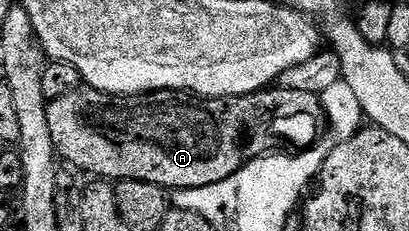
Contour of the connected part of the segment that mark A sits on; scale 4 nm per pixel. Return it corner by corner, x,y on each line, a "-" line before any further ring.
82,85
75,92
67,96
59,96
49,102
47,108
47,128
51,128
51,140
57,149
58,159
70,162
81,170
93,174
97,180
143,180
147,184
159,184
167,192
178,190
190,190
191,188
207,188
207,184
219,184
219,180
227,180
235,176
255,158
264,158
266,154
276,151
286,142
289,148
308,148
318,141
326,133
327,119
325,109
321,107
320,97
311,92
291,92
280,88
266,88
256,90
253,94
244,94
238,98
201,98
189,103
188,97
182,96
176,90
155,90
151,94
104,94
102,90
93,90
90,86

